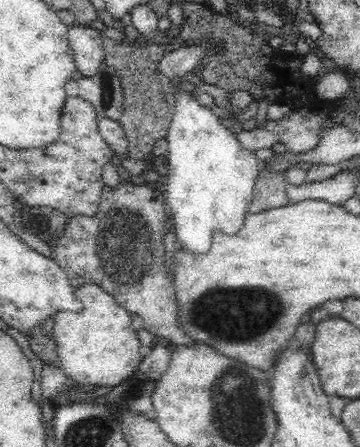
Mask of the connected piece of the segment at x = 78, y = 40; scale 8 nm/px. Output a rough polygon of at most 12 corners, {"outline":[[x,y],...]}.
{"outline":[[75,25],[68,42],[76,70],[93,77],[105,60],[100,32]]}

